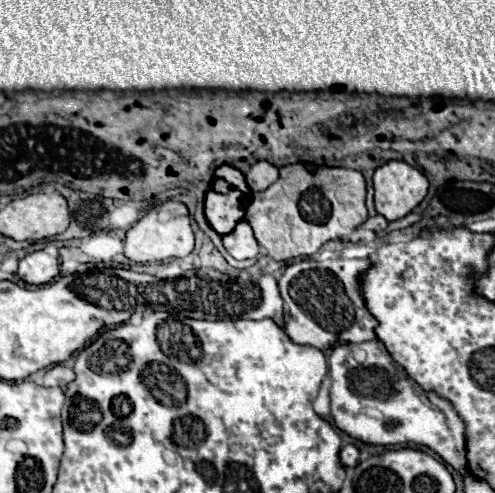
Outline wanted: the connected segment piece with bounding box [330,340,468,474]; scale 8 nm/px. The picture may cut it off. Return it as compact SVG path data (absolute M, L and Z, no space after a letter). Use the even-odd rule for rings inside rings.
M380 340L362 342L362 344L338 344L330 354L330 376L334 380L330 388L330 414L340 430L346 430L346 434L350 434L352 438L358 438L362 442L376 444L376 446L406 444L406 442L428 446L436 454L440 454L454 470L468 474L464 420L446 398L442 398L436 392L424 390L416 380L412 380L406 374L406 370L394 362L394 358L388 354L386 346Z

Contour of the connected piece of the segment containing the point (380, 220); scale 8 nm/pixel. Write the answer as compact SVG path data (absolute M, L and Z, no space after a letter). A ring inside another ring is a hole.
M374 216L374 218L368 218L364 224L362 224L362 228L368 228L368 230L374 230L376 234L380 234L380 232L384 232L386 230L386 226L388 226L388 220L384 218L384 216Z

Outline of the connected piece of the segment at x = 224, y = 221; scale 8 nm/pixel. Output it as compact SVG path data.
M222 166L216 172L214 184L206 194L204 214L208 224L220 236L232 232L232 228L244 218L250 200L252 192L248 190L244 176L232 166Z

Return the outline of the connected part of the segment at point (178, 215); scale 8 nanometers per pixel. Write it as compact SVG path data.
M164 202L154 206L140 222L136 222L128 232L124 240L124 254L128 260L138 264L148 262L160 262L168 258L184 258L194 250L194 234L190 228L188 208L182 202Z

